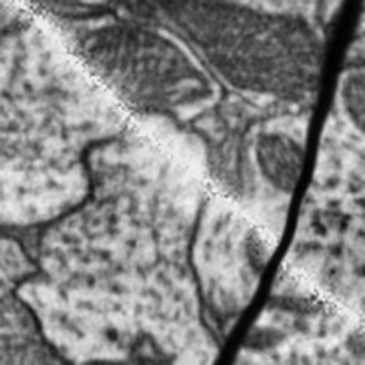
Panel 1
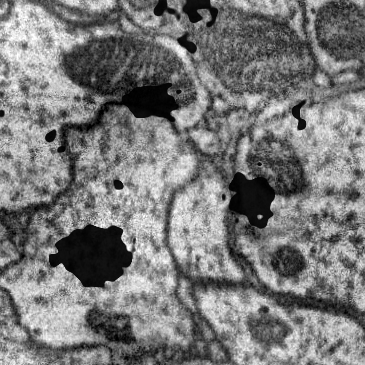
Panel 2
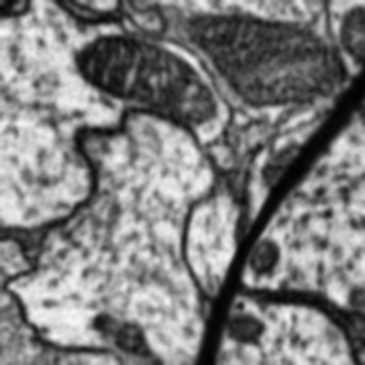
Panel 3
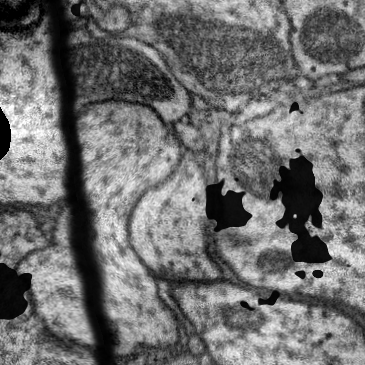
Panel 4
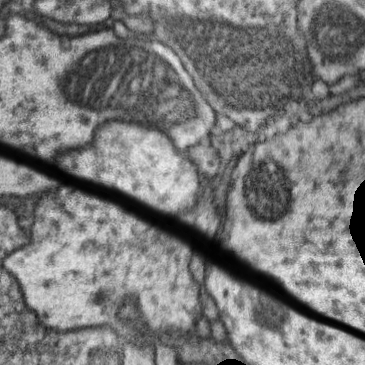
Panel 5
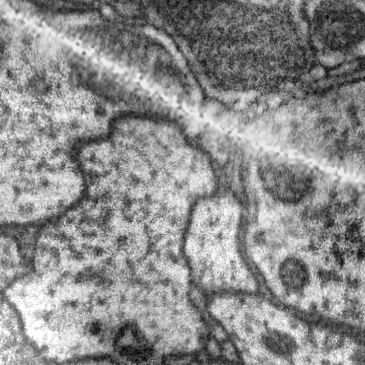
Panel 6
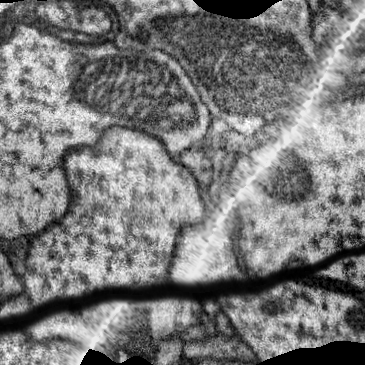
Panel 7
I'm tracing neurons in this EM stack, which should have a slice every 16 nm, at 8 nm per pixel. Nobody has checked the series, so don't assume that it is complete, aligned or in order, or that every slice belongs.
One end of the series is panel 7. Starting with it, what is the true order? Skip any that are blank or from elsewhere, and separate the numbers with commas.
7, 1, 6, 5, 3, 2, 4

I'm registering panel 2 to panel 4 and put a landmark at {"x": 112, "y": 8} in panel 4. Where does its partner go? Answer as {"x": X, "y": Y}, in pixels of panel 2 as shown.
{"x": 147, "y": 4}

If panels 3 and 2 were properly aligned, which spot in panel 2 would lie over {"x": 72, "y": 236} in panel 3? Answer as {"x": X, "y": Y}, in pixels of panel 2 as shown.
{"x": 55, "y": 224}

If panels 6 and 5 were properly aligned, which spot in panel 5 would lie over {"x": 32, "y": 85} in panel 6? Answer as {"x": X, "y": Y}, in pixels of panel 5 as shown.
{"x": 20, "y": 108}

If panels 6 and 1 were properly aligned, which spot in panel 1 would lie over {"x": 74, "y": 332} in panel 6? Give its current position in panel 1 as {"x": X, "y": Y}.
{"x": 92, "y": 335}

